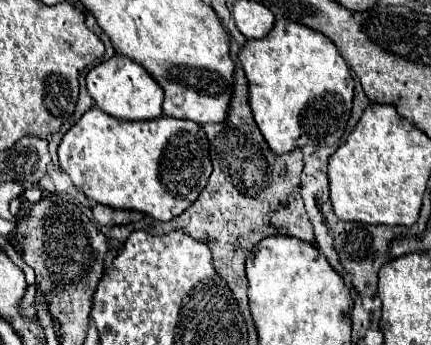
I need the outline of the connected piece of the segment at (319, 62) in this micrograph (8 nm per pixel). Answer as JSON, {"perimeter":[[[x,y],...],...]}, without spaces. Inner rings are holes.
{"perimeter":[[[289,19],[275,21],[263,39],[249,39],[239,51],[249,81],[249,107],[267,145],[277,155],[303,145],[337,145],[345,133],[353,99],[353,77],[335,49],[319,31]]]}

